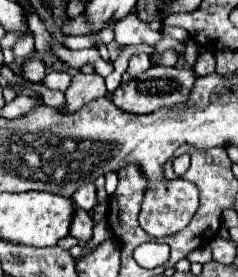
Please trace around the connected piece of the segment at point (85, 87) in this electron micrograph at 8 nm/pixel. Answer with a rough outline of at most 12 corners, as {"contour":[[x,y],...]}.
{"contour":[[77,72],[65,90],[67,110],[105,96],[99,74]]}

